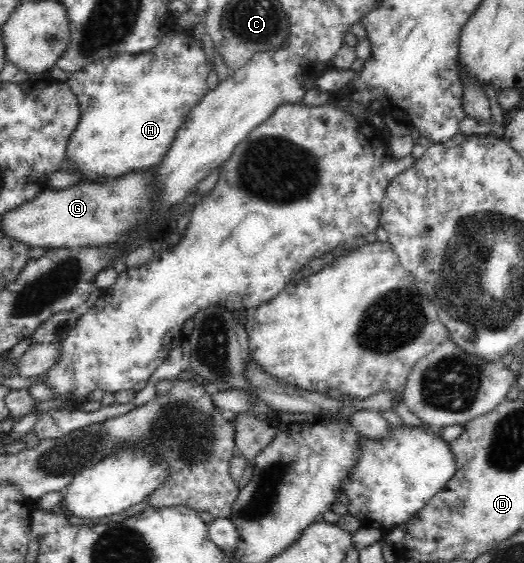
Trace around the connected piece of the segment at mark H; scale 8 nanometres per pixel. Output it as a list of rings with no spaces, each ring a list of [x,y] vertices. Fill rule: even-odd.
[[[175,28],[170,33],[164,33],[161,39],[158,41],[156,47],[152,47],[148,51],[142,51],[141,53],[134,54],[118,54],[114,57],[103,58],[99,61],[89,63],[84,66],[80,71],[71,73],[68,75],[66,82],[70,89],[76,94],[79,101],[79,108],[81,111],[81,118],[79,119],[78,127],[76,131],[72,133],[70,141],[68,141],[68,149],[66,149],[66,169],[74,169],[76,167],[80,169],[80,173],[84,177],[90,177],[90,175],[100,175],[100,177],[120,177],[124,175],[132,174],[133,172],[140,172],[158,165],[164,155],[167,155],[167,151],[172,147],[176,135],[178,135],[178,129],[182,127],[182,124],[186,121],[187,115],[190,115],[190,110],[194,109],[202,98],[208,93],[209,89],[206,87],[206,78],[209,73],[209,65],[205,60],[205,53],[203,51],[203,42],[201,39],[195,39],[192,36],[191,29]]]

